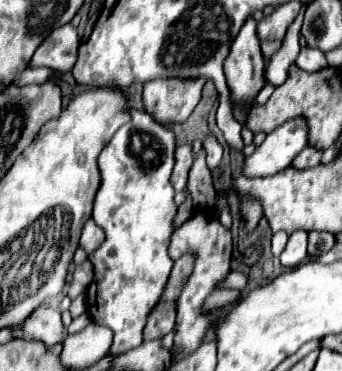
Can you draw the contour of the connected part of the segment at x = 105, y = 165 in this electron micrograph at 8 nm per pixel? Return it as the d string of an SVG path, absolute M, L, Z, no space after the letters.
M131 109L129 115L131 115L133 129L119 129L117 135L103 147L99 155L101 185L93 203L93 221L99 227L103 227L105 243L103 247L99 247L99 251L93 251L89 255L95 267L95 279L85 295L87 311L91 319L113 331L113 345L111 345L113 355L127 353L141 345L141 333L145 327L147 313L159 301L173 267L173 261L167 255L167 245L173 231L171 221L177 213L177 205L173 203L173 187L169 183L169 175L175 163L173 159L175 135L167 125L155 123L145 111Z

